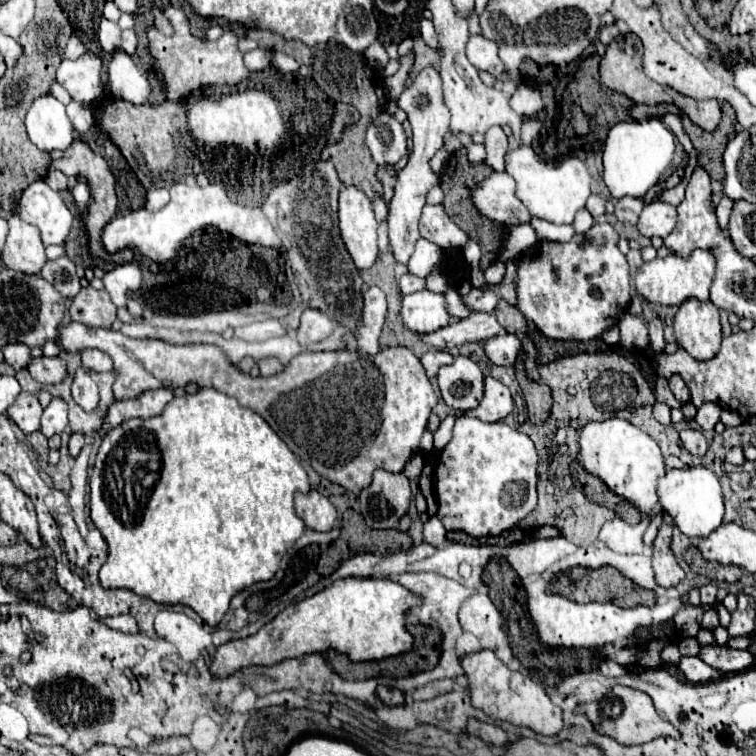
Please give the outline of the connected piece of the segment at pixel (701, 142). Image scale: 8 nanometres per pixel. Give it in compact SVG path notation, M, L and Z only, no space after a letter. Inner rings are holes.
M723 103L723 119L719 123L719 127L711 133L703 131L701 127L693 125L693 121L689 121L689 117L681 115L683 121L683 129L689 135L695 151L697 151L697 165L703 167L711 179L723 181L725 171L723 171L723 151L727 147L727 141L735 135L735 111L729 103Z

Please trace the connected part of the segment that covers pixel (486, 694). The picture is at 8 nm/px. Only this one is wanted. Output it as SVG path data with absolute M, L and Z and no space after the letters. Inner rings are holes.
M493 651L467 653L461 657L461 665L469 681L467 689L471 693L471 705L475 709L481 709L491 719L507 721L517 727L529 727L539 735L557 735L561 731L561 709L549 701L545 689L539 683L531 681L527 675L509 671Z

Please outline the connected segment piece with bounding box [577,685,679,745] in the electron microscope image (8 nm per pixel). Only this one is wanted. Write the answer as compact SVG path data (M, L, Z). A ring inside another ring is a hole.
M615 685L601 701L579 705L577 713L583 713L593 723L597 733L613 737L621 745L641 745L641 743L651 741L661 735L669 735L675 739L679 737L679 731L669 721L659 717L659 713L653 707L653 701L647 693L635 691L635 689L623 687L623 685Z

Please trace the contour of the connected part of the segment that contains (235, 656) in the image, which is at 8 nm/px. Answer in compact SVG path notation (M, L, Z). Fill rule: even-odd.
M339 579L313 597L289 605L255 635L219 645L211 663L211 673L221 679L249 665L275 665L309 653L325 653L327 649L335 649L355 663L405 653L411 649L413 637L407 633L401 619L407 609L417 603L417 595L389 579Z

